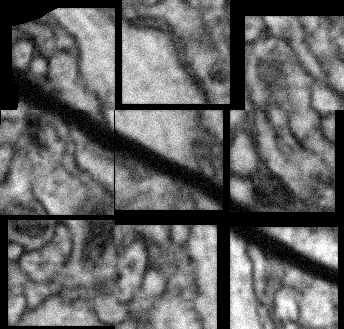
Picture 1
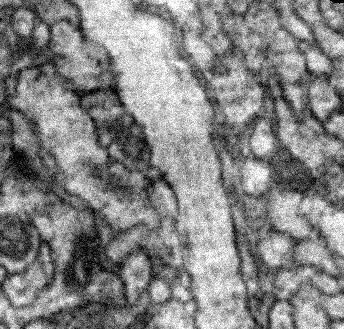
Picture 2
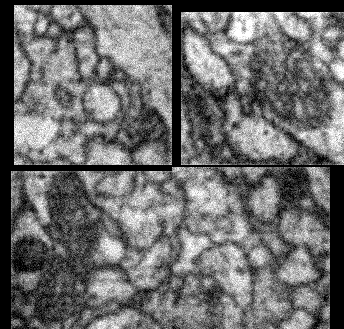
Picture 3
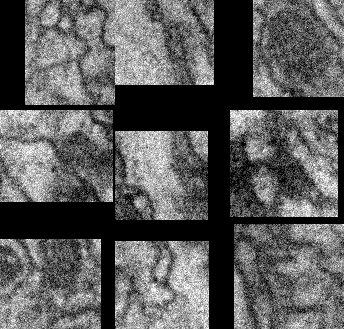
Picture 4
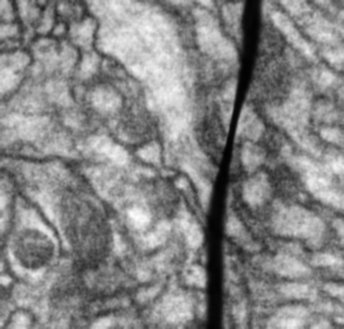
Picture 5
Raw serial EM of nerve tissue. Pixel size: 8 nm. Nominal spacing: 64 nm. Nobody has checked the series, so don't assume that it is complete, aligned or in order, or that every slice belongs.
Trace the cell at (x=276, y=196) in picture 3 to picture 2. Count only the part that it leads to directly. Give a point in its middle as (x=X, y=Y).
(x=255, y=174)

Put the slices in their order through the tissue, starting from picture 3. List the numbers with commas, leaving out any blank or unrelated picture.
3, 5, 4, 1, 2

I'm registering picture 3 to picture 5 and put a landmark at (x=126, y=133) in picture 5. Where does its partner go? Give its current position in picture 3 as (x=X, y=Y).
(x=121, y=136)

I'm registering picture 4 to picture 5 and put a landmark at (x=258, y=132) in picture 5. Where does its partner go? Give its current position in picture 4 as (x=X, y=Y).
(x=266, y=131)

